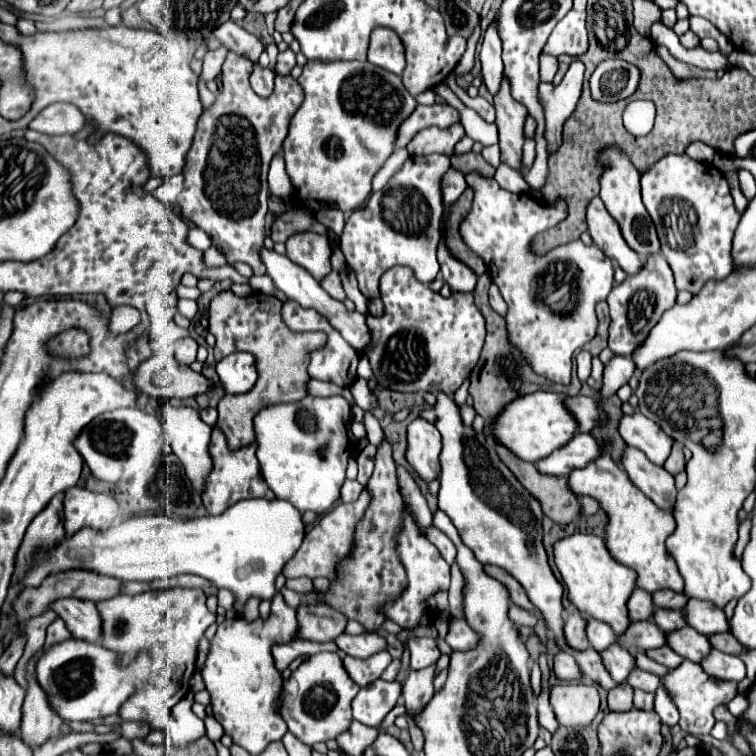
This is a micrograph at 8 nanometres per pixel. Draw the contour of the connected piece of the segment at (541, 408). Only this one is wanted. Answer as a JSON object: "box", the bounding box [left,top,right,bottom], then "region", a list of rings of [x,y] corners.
{"box":[485,390,577,462],"region":[[[539,390],[535,394],[525,394],[525,398],[515,398],[513,402],[509,402],[499,412],[499,416],[485,426],[485,432],[501,446],[507,446],[507,450],[511,450],[517,458],[525,462],[537,462],[549,456],[559,446],[567,444],[577,432],[577,422],[563,406],[559,394]]]}

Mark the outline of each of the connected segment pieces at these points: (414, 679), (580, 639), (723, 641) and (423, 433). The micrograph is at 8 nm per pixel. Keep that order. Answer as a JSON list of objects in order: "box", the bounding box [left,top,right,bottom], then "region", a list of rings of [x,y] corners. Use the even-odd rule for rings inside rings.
[{"box":[403,666,435,718],"region":[[[435,666],[409,672],[409,676],[403,684],[403,700],[405,700],[405,708],[407,708],[409,718],[419,714],[427,706],[429,698],[435,694],[433,672],[435,672]]]},{"box":[563,612,589,650],"region":[[[573,612],[569,616],[569,620],[565,622],[563,628],[565,634],[565,642],[567,646],[571,646],[573,650],[587,650],[589,642],[587,642],[587,634],[585,634],[585,620],[581,612]]]},{"box":[707,632,745,654],"region":[[[727,632],[727,634],[711,634],[707,636],[709,642],[711,642],[711,648],[715,650],[721,650],[725,654],[739,654],[739,652],[745,652],[743,646],[739,646],[739,642]]]},{"box":[407,418,441,482],"region":[[[415,418],[407,430],[407,460],[427,482],[439,476],[439,454],[441,454],[441,434],[435,426],[423,418]]]}]

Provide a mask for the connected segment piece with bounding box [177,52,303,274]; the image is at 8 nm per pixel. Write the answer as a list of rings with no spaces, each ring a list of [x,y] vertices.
[[[235,52],[227,54],[227,60],[223,64],[223,78],[221,88],[215,96],[215,102],[203,110],[197,132],[193,138],[193,144],[185,158],[183,168],[183,192],[177,198],[177,204],[181,208],[183,218],[189,222],[195,222],[197,228],[209,234],[211,244],[223,252],[227,258],[227,264],[233,266],[235,262],[247,262],[255,274],[265,274],[265,266],[259,260],[259,250],[265,242],[265,216],[267,216],[267,170],[271,158],[281,150],[281,144],[287,136],[287,126],[295,110],[303,102],[303,92],[297,80],[291,75],[275,76],[275,90],[269,98],[257,96],[249,86],[249,74],[251,74],[253,62],[237,56]]]

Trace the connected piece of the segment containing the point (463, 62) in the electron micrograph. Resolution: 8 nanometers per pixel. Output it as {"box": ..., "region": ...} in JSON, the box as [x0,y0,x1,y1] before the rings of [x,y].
{"box":[455,42,475,70],"region":[[[469,42],[467,52],[463,54],[463,58],[459,60],[459,64],[457,64],[455,70],[473,70],[473,66],[475,66],[475,44]]]}

